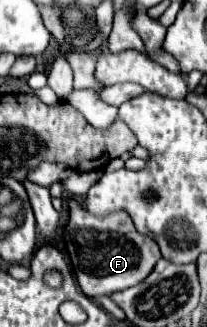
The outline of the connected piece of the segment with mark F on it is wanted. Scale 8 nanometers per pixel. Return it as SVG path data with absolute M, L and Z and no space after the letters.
M75 197L69 199L69 221L63 227L61 237L75 271L75 281L91 299L141 283L161 259L157 243L151 237L137 233L131 217L125 211L109 213L107 217L99 219L91 215Z

